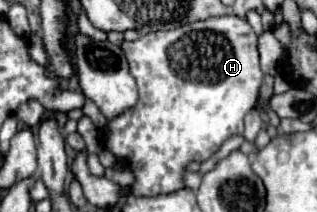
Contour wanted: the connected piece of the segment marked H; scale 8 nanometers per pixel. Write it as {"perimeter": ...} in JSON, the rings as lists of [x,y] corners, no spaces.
{"perimeter":[[[220,16],[190,22],[174,30],[146,34],[134,42],[124,42],[122,50],[130,62],[130,72],[138,82],[140,98],[132,110],[108,122],[110,132],[104,146],[136,174],[136,182],[130,188],[136,196],[176,192],[184,188],[182,174],[186,172],[186,164],[194,160],[208,160],[224,140],[244,132],[244,116],[256,106],[258,90],[264,78],[258,62],[258,36],[246,20],[238,16]]]}

